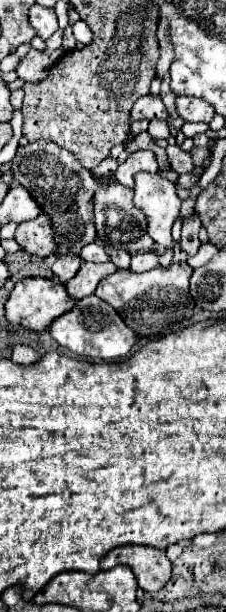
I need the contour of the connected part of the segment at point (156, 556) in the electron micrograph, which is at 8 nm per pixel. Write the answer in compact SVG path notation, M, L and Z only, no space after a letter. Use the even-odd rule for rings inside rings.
M119 546L113 548L103 560L101 570L111 570L117 564L129 566L139 582L139 588L147 592L159 592L171 578L171 562L163 550L151 546Z

